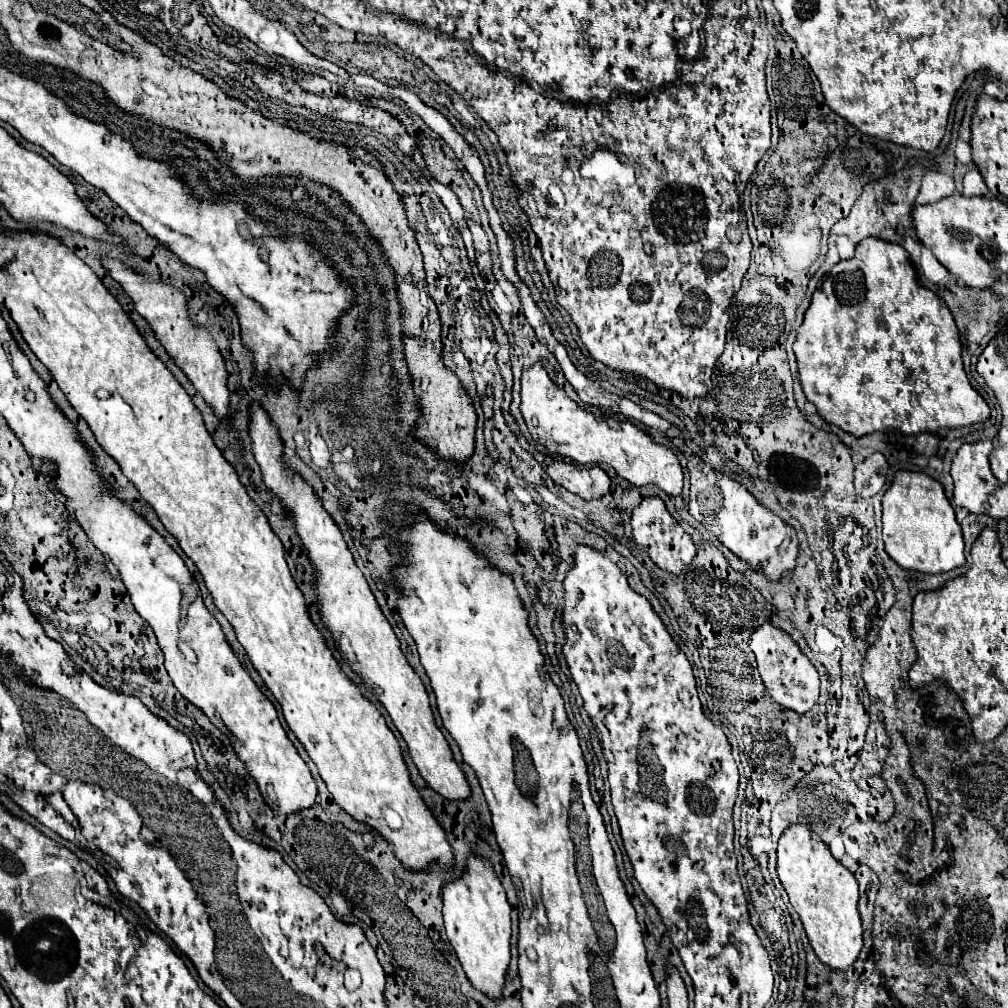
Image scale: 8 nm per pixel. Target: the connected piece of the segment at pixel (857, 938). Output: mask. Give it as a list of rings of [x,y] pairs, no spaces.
[[[790,825],[778,841],[778,877],[802,919],[808,941],[818,959],[840,971],[848,971],[862,949],[862,925],[858,913],[858,883],[854,875],[838,863],[826,843],[802,825]]]

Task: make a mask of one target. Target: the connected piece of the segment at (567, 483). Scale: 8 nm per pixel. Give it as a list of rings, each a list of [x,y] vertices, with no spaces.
[[[548,459],[544,471],[570,493],[580,495],[582,499],[600,499],[610,491],[610,477],[600,467],[576,467],[572,463]]]

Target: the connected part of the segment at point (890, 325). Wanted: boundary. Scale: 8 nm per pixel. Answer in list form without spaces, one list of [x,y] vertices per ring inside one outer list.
[[[868,237],[868,239],[860,241],[850,259],[844,259],[844,261],[836,263],[832,267],[832,271],[824,275],[820,287],[812,295],[812,303],[810,303],[806,315],[804,315],[804,323],[800,325],[798,337],[794,341],[794,353],[796,353],[796,361],[798,361],[798,377],[800,377],[800,383],[802,383],[802,389],[808,397],[808,401],[816,405],[818,415],[826,423],[832,423],[832,425],[840,427],[842,431],[846,431],[854,437],[862,437],[862,435],[876,433],[876,431],[880,431],[880,433],[898,431],[898,433],[904,433],[904,435],[938,433],[940,429],[960,429],[960,427],[970,427],[970,425],[988,421],[990,407],[986,405],[982,395],[970,385],[970,381],[964,373],[964,367],[962,367],[960,351],[962,351],[960,333],[958,333],[958,327],[954,323],[954,317],[952,317],[950,309],[946,307],[946,303],[934,291],[920,285],[908,251],[900,245],[896,245],[896,243],[888,243],[888,241],[882,241],[882,239],[876,239],[876,237]]]

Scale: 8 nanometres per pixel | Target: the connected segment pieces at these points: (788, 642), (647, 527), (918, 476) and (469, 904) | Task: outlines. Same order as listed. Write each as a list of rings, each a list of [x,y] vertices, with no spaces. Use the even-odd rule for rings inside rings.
[[[764,623],[762,627],[758,627],[752,633],[750,649],[756,655],[758,673],[760,673],[762,681],[764,681],[770,697],[776,703],[780,703],[782,707],[792,709],[796,713],[806,713],[806,711],[810,711],[816,705],[818,689],[820,689],[818,671],[808,661],[808,657],[798,649],[798,645],[790,639],[788,633],[784,633],[782,629],[774,627],[772,623]]]
[[[644,497],[640,507],[636,507],[632,511],[632,535],[634,535],[634,543],[640,545],[648,557],[664,571],[672,573],[672,575],[680,575],[684,567],[688,567],[696,555],[694,543],[690,539],[690,535],[680,527],[680,523],[666,511],[666,505],[660,497]]]
[[[896,471],[890,489],[882,497],[882,533],[886,553],[904,569],[920,573],[944,573],[966,563],[964,539],[954,509],[942,485],[926,473]]]
[[[468,855],[462,877],[442,885],[446,935],[472,985],[488,997],[502,997],[504,973],[510,963],[510,903],[488,859]]]

